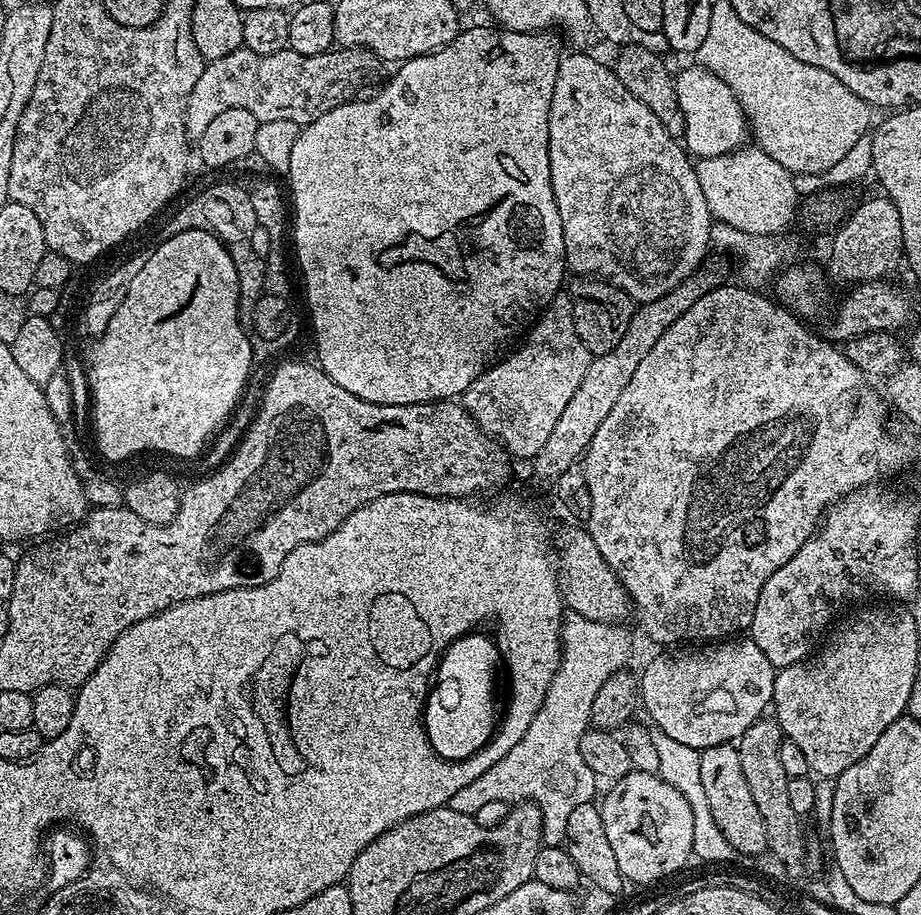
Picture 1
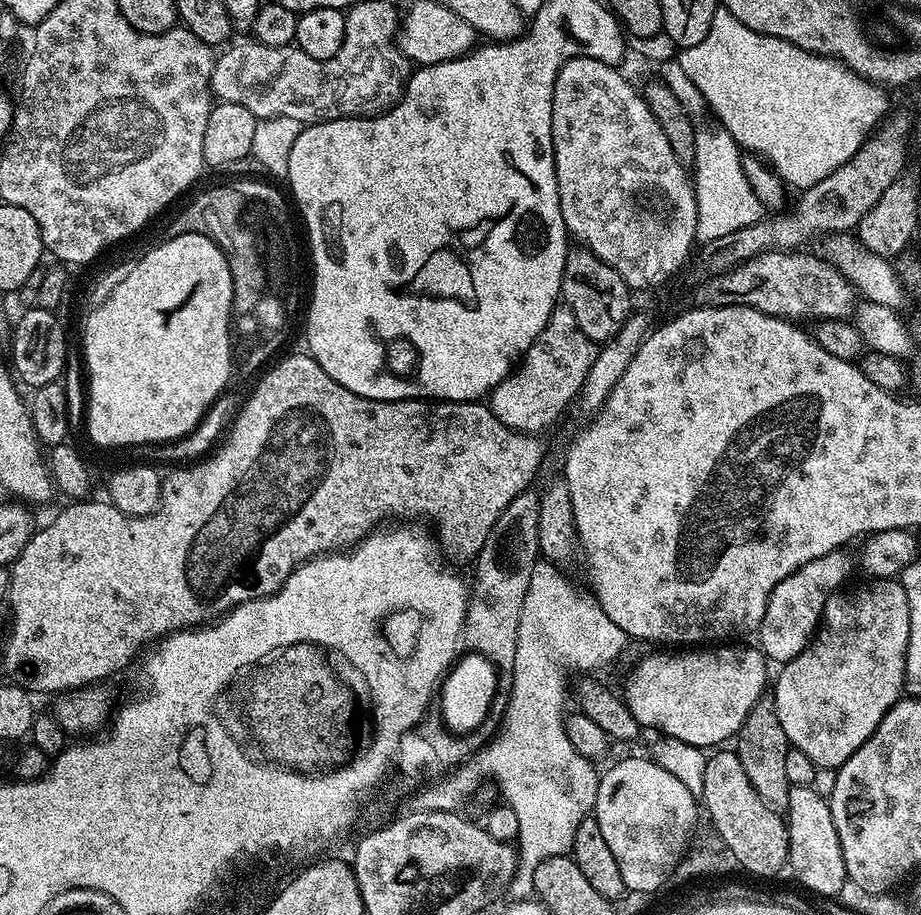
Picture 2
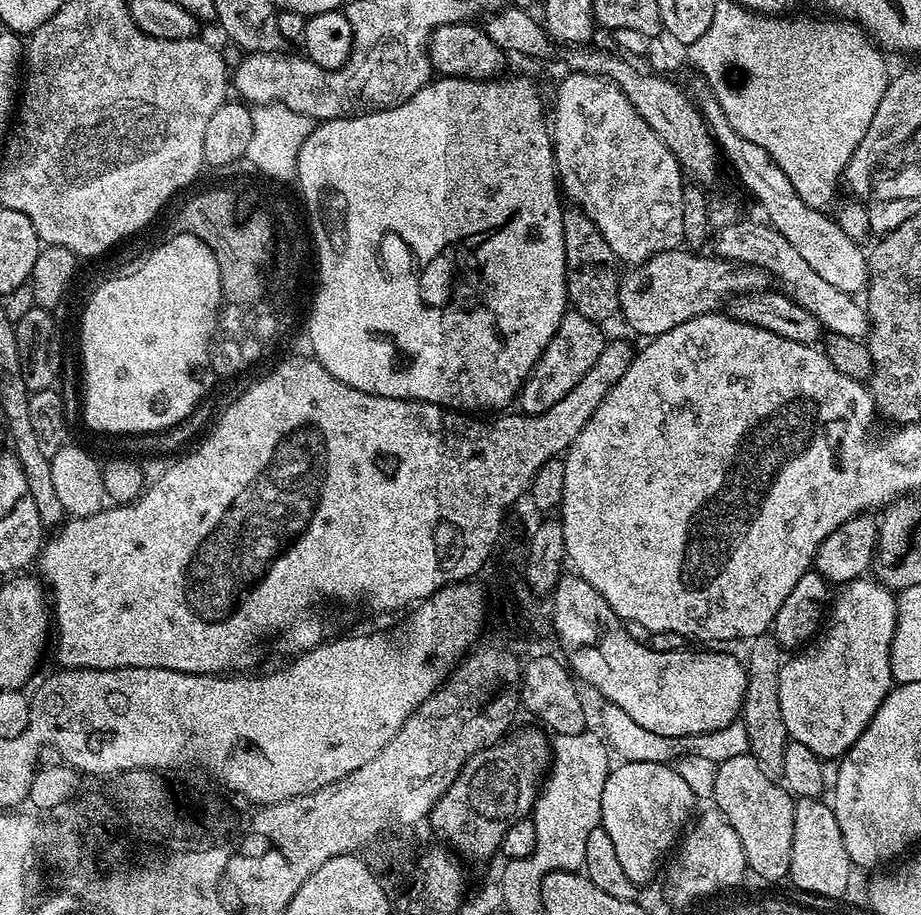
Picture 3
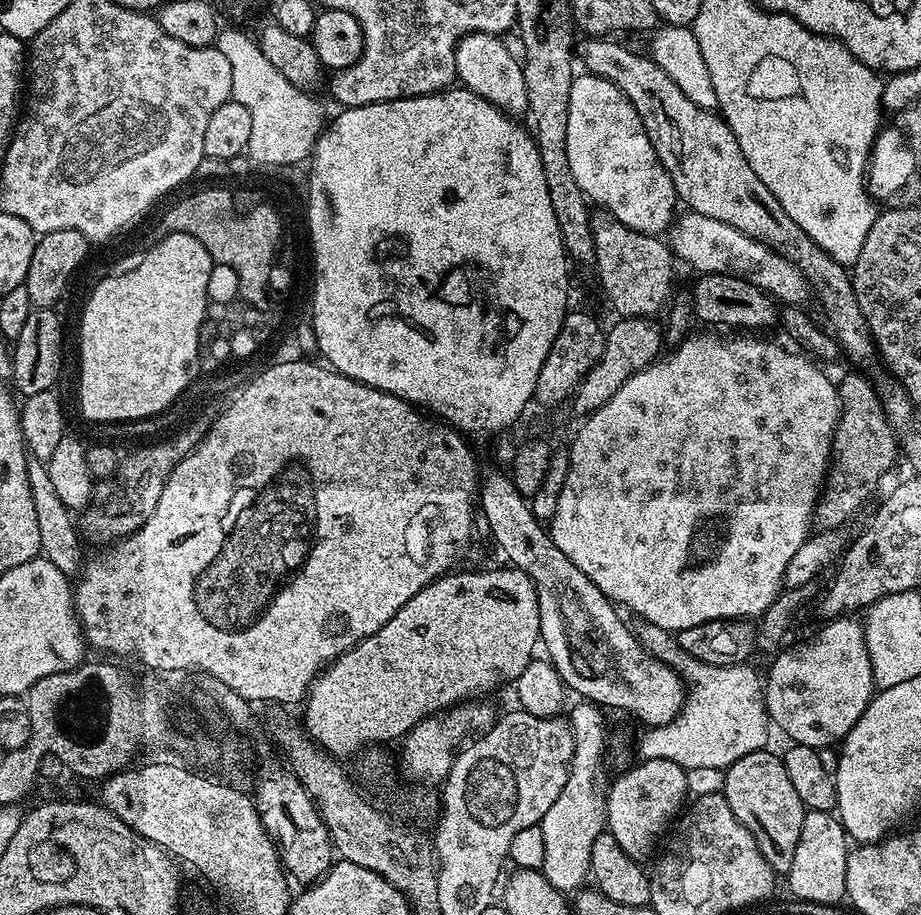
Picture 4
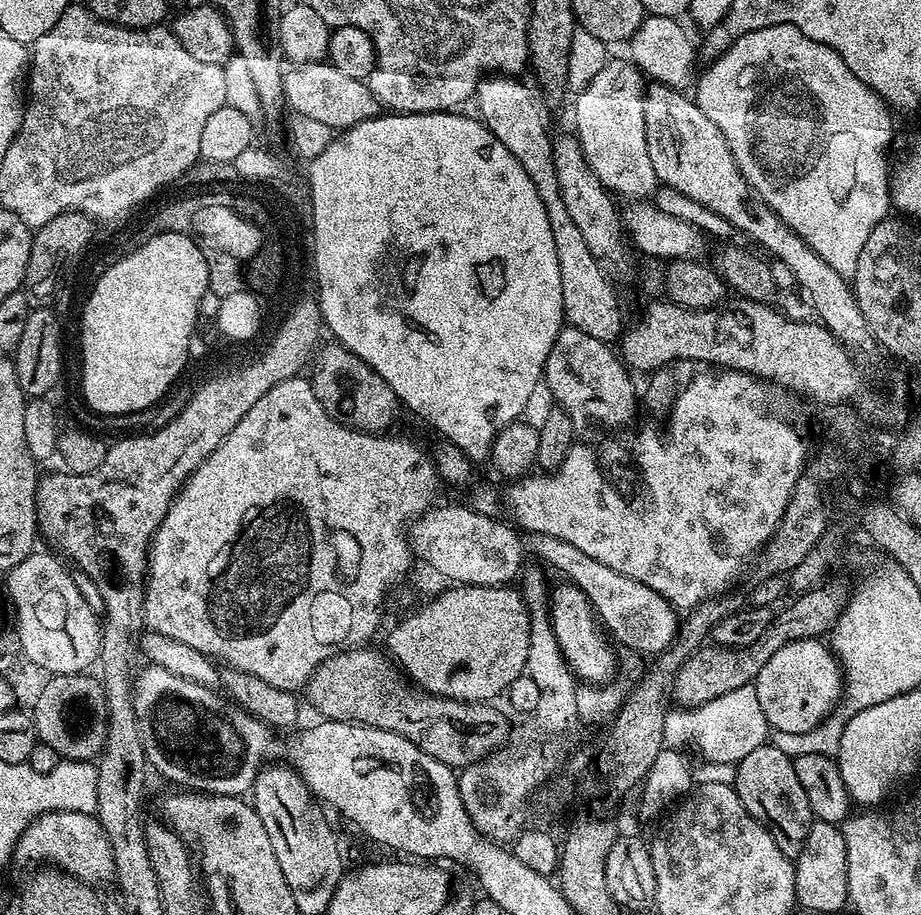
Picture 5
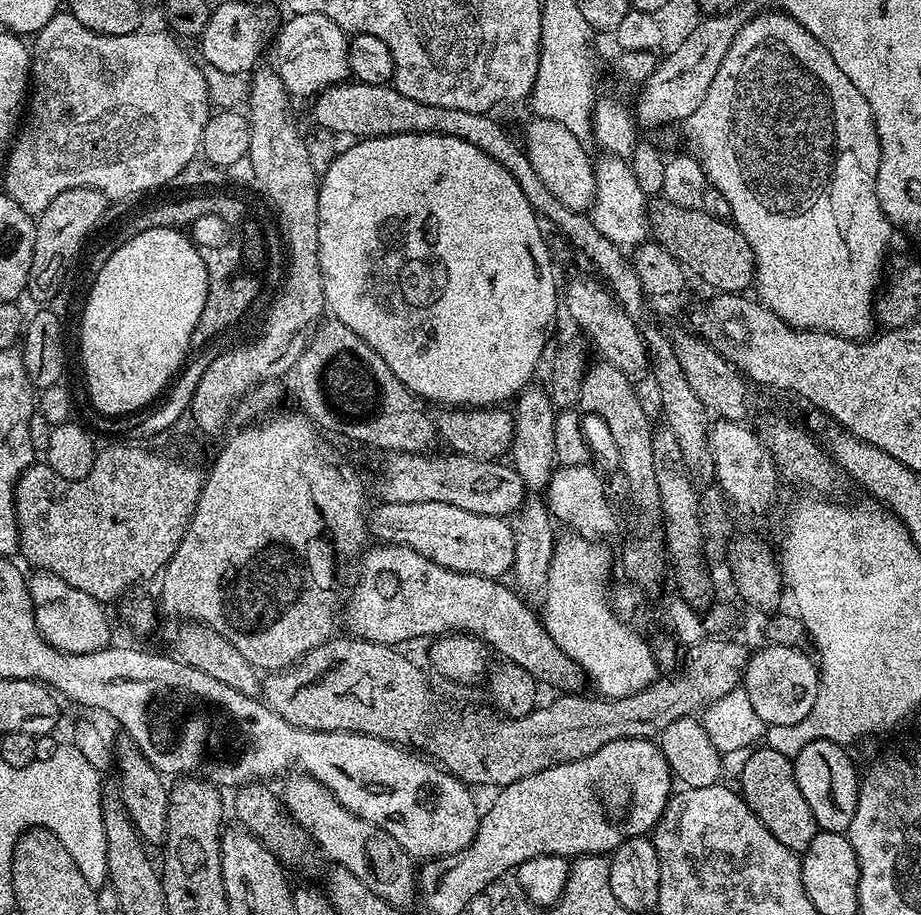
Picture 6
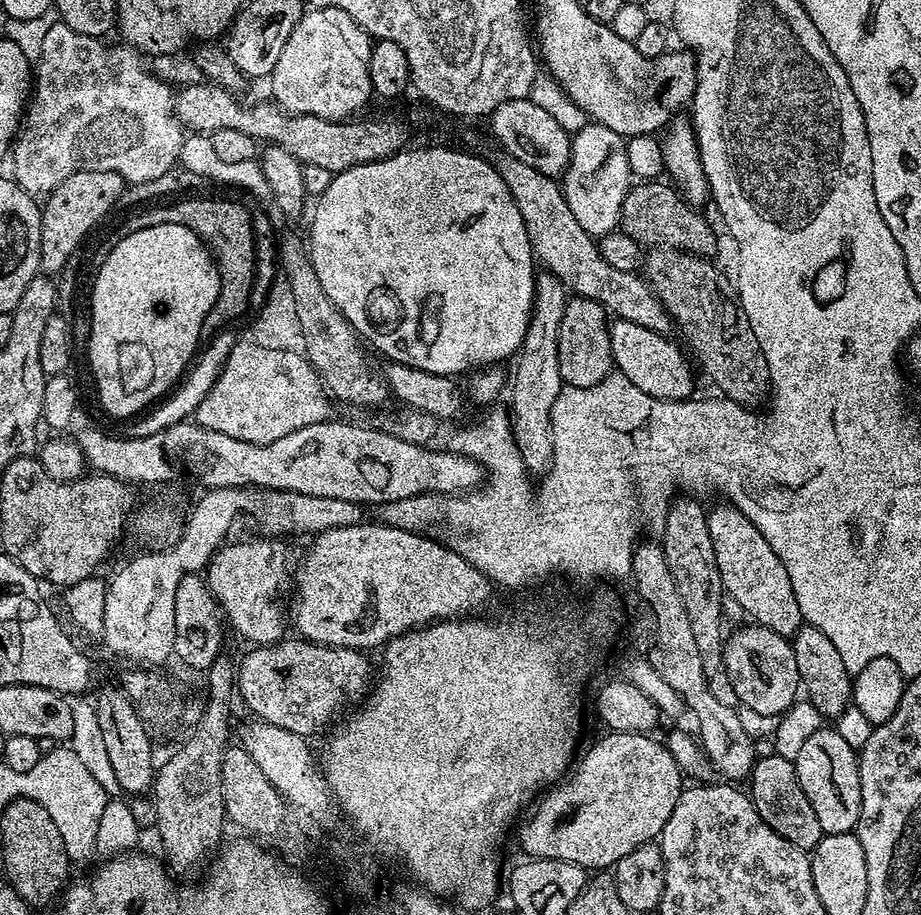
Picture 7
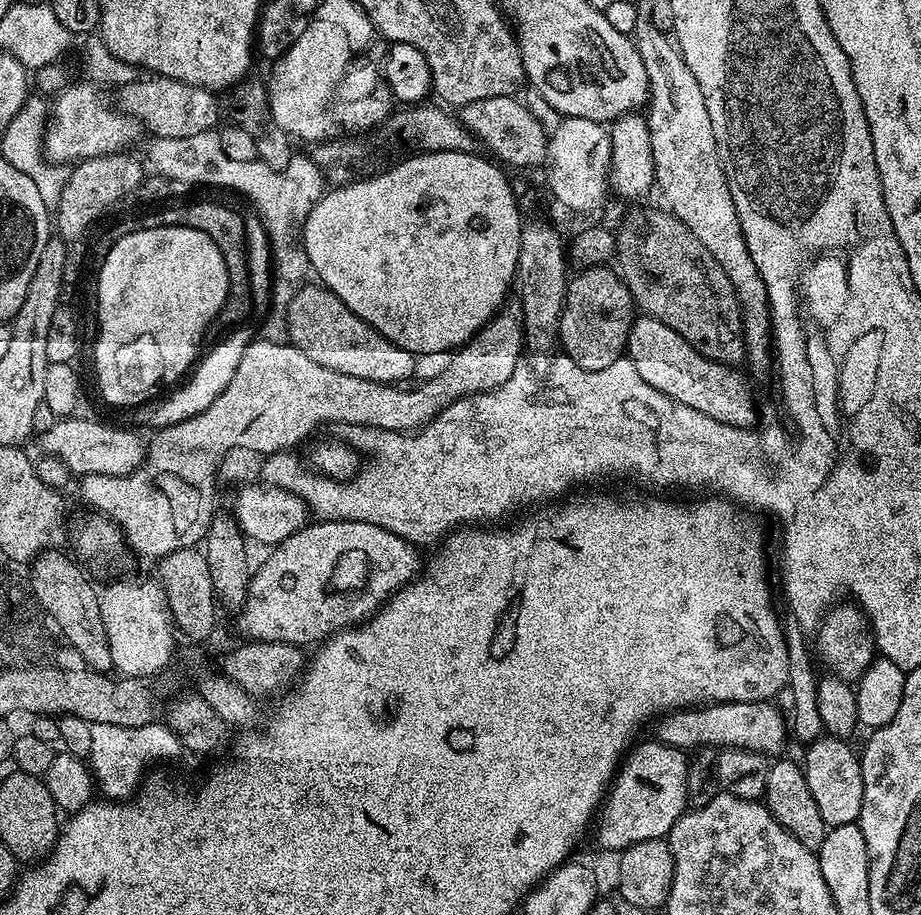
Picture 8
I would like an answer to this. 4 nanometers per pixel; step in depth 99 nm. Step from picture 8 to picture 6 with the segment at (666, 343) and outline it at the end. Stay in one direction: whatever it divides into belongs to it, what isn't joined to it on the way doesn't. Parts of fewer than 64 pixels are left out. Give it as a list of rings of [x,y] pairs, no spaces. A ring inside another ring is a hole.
[[[576,276],[568,284],[568,289],[563,289],[562,304],[568,307],[568,312],[572,315],[572,320],[581,328],[582,331],[588,335],[587,343],[593,344],[596,347],[596,356],[599,359],[610,362],[610,366],[618,366],[618,370],[629,374],[635,374],[649,367],[650,361],[648,359],[648,347],[644,344],[642,334],[638,330],[638,326],[629,318],[626,313],[620,308],[620,303],[617,302],[615,296],[608,290],[607,287],[599,279],[593,278],[591,280],[588,276]]]

